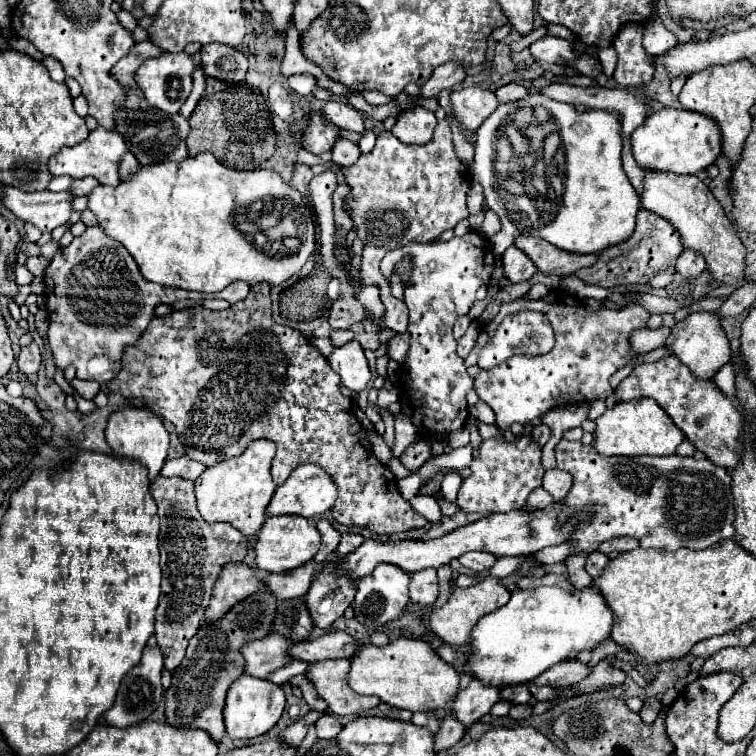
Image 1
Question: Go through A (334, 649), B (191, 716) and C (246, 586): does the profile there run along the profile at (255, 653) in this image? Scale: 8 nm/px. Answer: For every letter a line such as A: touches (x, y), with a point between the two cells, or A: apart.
A: touches (286, 652)
B: touches (245, 643)
C: apart

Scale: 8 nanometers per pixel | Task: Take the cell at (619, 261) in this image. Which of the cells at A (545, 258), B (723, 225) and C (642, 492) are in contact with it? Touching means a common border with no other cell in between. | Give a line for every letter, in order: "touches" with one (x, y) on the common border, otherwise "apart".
A: touches (587, 266)
B: touches (667, 221)
C: apart

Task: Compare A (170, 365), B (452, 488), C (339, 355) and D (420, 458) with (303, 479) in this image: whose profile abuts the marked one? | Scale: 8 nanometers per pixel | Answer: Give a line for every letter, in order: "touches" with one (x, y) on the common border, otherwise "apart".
A: touches (319, 467)
B: apart
C: apart
D: apart

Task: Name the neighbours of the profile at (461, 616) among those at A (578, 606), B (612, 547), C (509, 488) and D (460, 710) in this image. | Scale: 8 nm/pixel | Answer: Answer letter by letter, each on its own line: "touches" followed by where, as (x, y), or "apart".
A: touches (485, 616)
B: apart
C: apart
D: apart

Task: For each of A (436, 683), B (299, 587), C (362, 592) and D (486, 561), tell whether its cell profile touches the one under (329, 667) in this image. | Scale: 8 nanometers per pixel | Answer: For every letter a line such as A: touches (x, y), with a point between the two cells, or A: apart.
A: touches (353, 689)
B: apart
C: apart
D: apart

